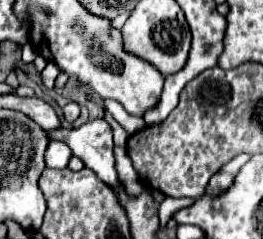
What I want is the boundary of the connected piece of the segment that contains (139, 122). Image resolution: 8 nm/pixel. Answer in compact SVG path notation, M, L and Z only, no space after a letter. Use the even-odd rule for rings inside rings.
M104 101L104 107L106 107L106 111L108 113L112 113L112 117L132 135L132 133L138 133L142 127L146 127L146 123L144 123L144 119L142 117L132 117L132 115L128 115L124 109L122 109L122 105L118 105L116 101Z

